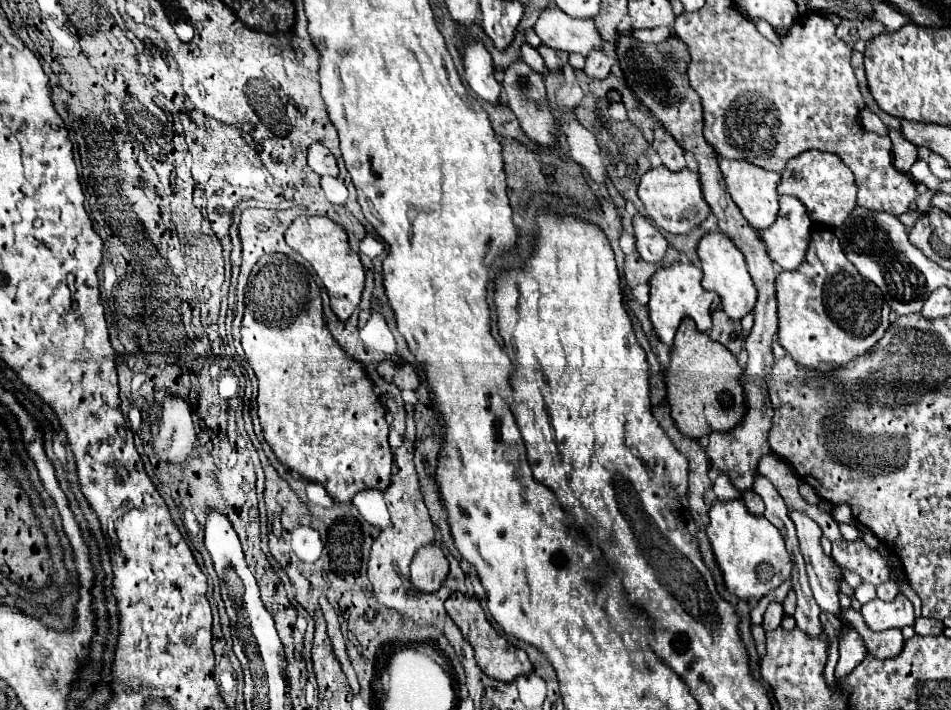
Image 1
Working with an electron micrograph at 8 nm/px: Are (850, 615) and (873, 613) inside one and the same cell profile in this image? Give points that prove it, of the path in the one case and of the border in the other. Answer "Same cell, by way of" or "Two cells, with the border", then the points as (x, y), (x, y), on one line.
Two cells, with the border (861, 612), (862, 617), (864, 617), (864, 623), (872, 631), (880, 632), (893, 628), (901, 630)

